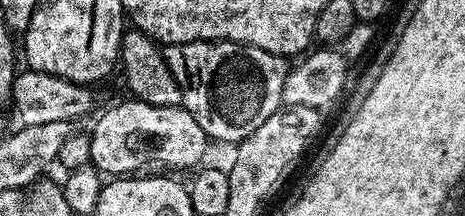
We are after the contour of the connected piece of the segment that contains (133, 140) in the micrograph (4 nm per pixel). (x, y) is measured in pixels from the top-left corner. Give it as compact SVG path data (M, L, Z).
M138 100L126 101L109 107L96 120L95 127L90 127L90 165L94 166L100 175L131 176L142 171L139 169L149 165L150 162L156 162L159 166L195 168L204 161L203 153L209 145L207 133L182 104L158 106Z

